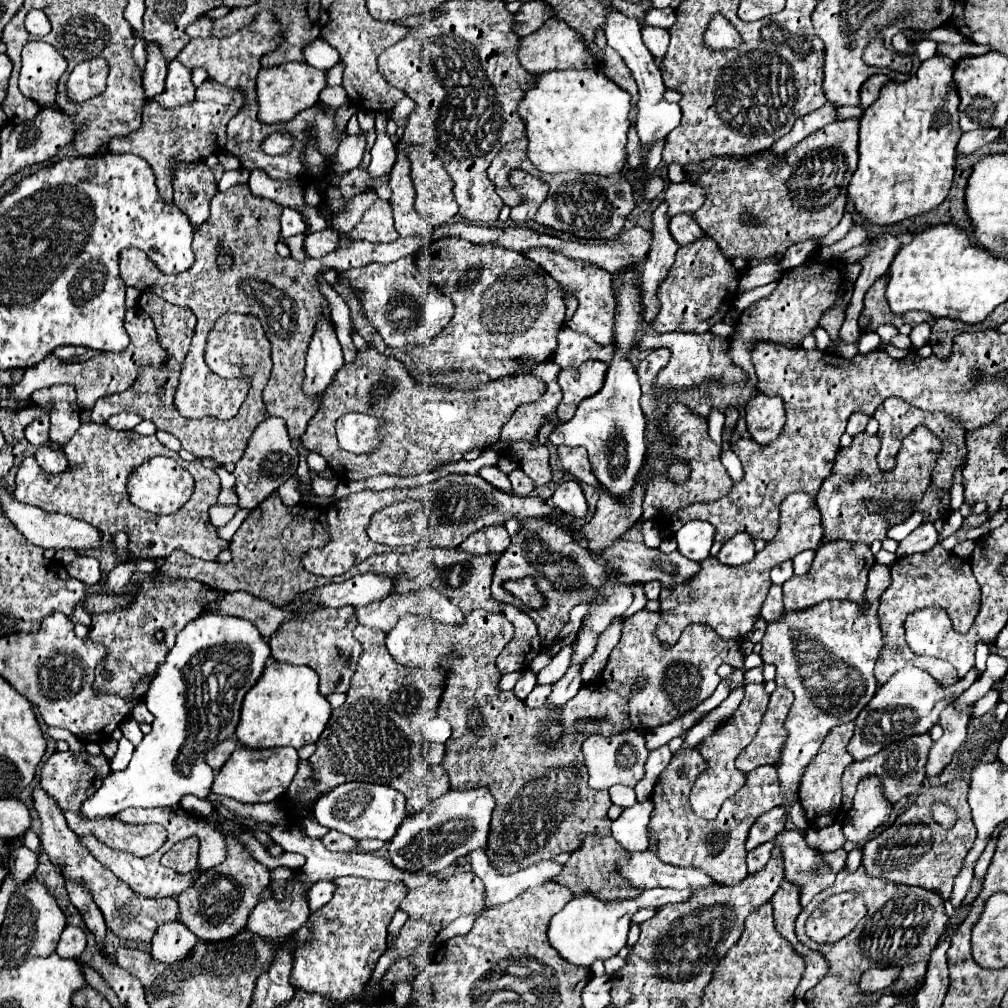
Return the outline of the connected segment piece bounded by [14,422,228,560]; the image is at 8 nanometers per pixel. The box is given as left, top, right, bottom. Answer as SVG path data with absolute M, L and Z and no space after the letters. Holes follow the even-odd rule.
M96 422L82 424L78 432L66 444L66 452L68 452L70 468L56 476L46 474L38 466L34 456L24 458L16 474L14 496L20 502L34 504L46 512L68 514L72 518L90 522L96 530L110 536L118 530L126 532L132 540L130 554L134 554L134 558L140 558L140 560L166 558L170 556L172 550L178 550L178 548L188 552L190 556L196 556L202 560L214 560L222 550L228 548L228 542L222 540L216 534L216 528L208 522L208 508L216 504L216 496L220 492L220 480L214 470L202 464L192 464L192 462L182 460L178 452L162 446L156 436L140 436L132 430L116 432L108 428L106 424L96 424ZM152 456L173 458L196 480L194 494L188 500L188 504L184 504L184 508L168 516L134 508L134 504L128 498L130 474L138 468L138 464L144 464L144 460L150 460ZM80 476L86 476L86 478L80 482Z

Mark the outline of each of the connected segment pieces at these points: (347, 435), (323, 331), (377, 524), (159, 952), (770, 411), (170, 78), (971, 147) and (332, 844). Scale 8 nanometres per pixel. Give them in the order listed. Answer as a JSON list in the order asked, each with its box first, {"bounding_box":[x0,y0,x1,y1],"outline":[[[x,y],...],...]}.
[{"bounding_box":[336,412,384,454],"outline":[[[348,412],[336,422],[336,434],[340,448],[354,454],[370,454],[378,448],[382,440],[384,418],[368,416],[357,412]]]},{"bounding_box":[304,316,344,396],"outline":[[[320,316],[306,356],[304,394],[308,396],[322,394],[342,364],[344,358],[336,336],[336,328],[328,316]]]},{"bounding_box":[368,500,428,546],"outline":[[[408,500],[376,512],[368,526],[368,536],[370,540],[388,546],[412,546],[422,538],[426,526],[428,516],[424,512],[424,504]]]},{"bounding_box":[152,922,196,964],"outline":[[[182,922],[160,924],[156,936],[152,938],[152,956],[160,962],[172,964],[188,956],[188,952],[196,944],[196,934],[190,932]]]},{"bounding_box":[744,396,786,444],"outline":[[[754,396],[744,410],[752,440],[756,440],[758,444],[768,444],[774,438],[778,438],[786,422],[784,402],[780,400],[780,396]]]},{"bounding_box":[154,60,196,108],"outline":[[[172,60],[168,64],[166,88],[154,100],[158,104],[162,104],[162,108],[176,108],[176,106],[182,106],[182,104],[190,104],[194,100],[194,94],[196,94],[196,88],[192,86],[190,76],[192,74],[186,66]]]},{"bounding_box":[958,128,1002,154],"outline":[[[984,128],[984,130],[972,130],[968,134],[962,134],[958,142],[958,154],[972,154],[980,146],[996,140],[1000,136],[1002,128]]]},{"bounding_box":[322,830,362,852],"outline":[[[330,830],[330,832],[322,838],[322,844],[324,844],[326,848],[338,850],[338,852],[340,852],[340,850],[344,850],[344,852],[362,850],[360,844],[358,844],[358,840],[354,840],[354,838],[350,838],[350,836],[344,836],[344,834],[336,832],[336,830]]]}]

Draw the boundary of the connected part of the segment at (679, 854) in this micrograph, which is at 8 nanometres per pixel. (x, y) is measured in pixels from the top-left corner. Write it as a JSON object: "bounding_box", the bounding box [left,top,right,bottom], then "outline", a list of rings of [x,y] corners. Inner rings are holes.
{"bounding_box":[648,748,786,886],"outline":[[[680,748],[674,752],[668,768],[660,774],[658,788],[662,792],[662,800],[652,800],[654,812],[650,816],[648,830],[656,834],[656,856],[668,864],[680,868],[700,868],[714,878],[714,882],[724,886],[738,884],[746,870],[746,836],[754,820],[768,812],[774,806],[786,806],[786,798],[780,798],[780,786],[775,765],[763,765],[747,774],[746,784],[736,792],[732,798],[722,804],[718,816],[714,820],[698,818],[690,804],[688,794],[696,780],[696,776],[707,768],[700,750],[694,748]],[[684,766],[684,776],[678,774],[678,768]]]}

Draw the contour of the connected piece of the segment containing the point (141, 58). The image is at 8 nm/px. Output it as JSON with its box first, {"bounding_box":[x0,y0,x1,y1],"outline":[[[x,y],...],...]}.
{"bounding_box":[134,36,146,74],"outline":[[[136,36],[136,44],[134,44],[134,60],[136,60],[136,66],[140,68],[140,72],[144,74],[144,70],[146,70],[146,52],[144,52],[144,44],[140,42],[138,36]]]}

